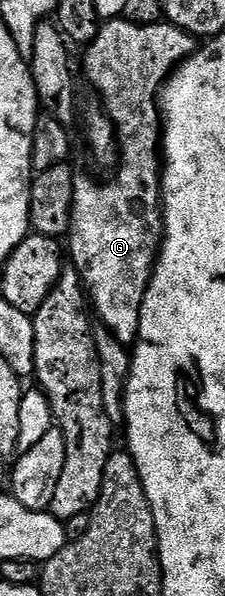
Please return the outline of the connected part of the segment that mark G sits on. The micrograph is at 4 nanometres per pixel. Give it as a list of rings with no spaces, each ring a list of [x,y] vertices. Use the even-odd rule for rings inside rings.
[[[110,20],[99,25],[98,34],[85,47],[86,78],[99,94],[100,105],[112,120],[120,155],[114,179],[97,182],[86,174],[79,173],[74,180],[72,220],[68,235],[68,258],[73,269],[82,278],[89,305],[100,323],[120,345],[133,347],[140,328],[140,308],[146,295],[154,266],[158,263],[158,251],[162,249],[162,111],[160,95],[167,78],[185,58],[196,49],[193,34],[172,26],[163,20],[151,26],[132,24],[125,20]]]

